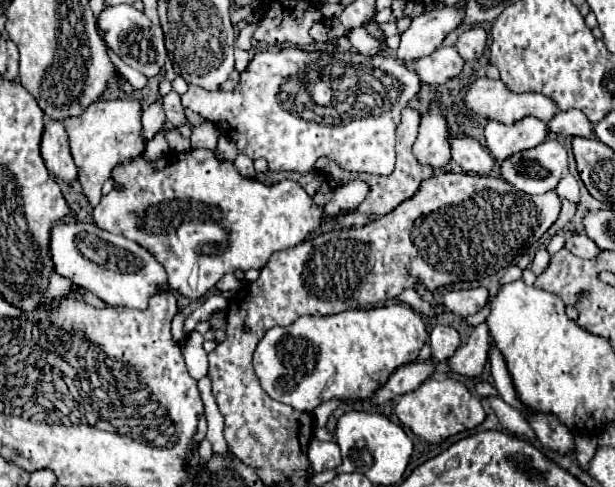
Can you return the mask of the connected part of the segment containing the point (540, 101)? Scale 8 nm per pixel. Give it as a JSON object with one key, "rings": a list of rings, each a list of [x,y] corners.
{"rings":[[[481,77],[475,83],[471,83],[463,101],[471,115],[485,119],[485,121],[489,119],[499,121],[503,125],[513,125],[529,115],[547,123],[557,113],[557,107],[553,105],[553,101],[549,101],[549,97],[541,93],[509,93],[509,89],[505,89],[505,85],[499,79],[487,79],[487,77]]]}

